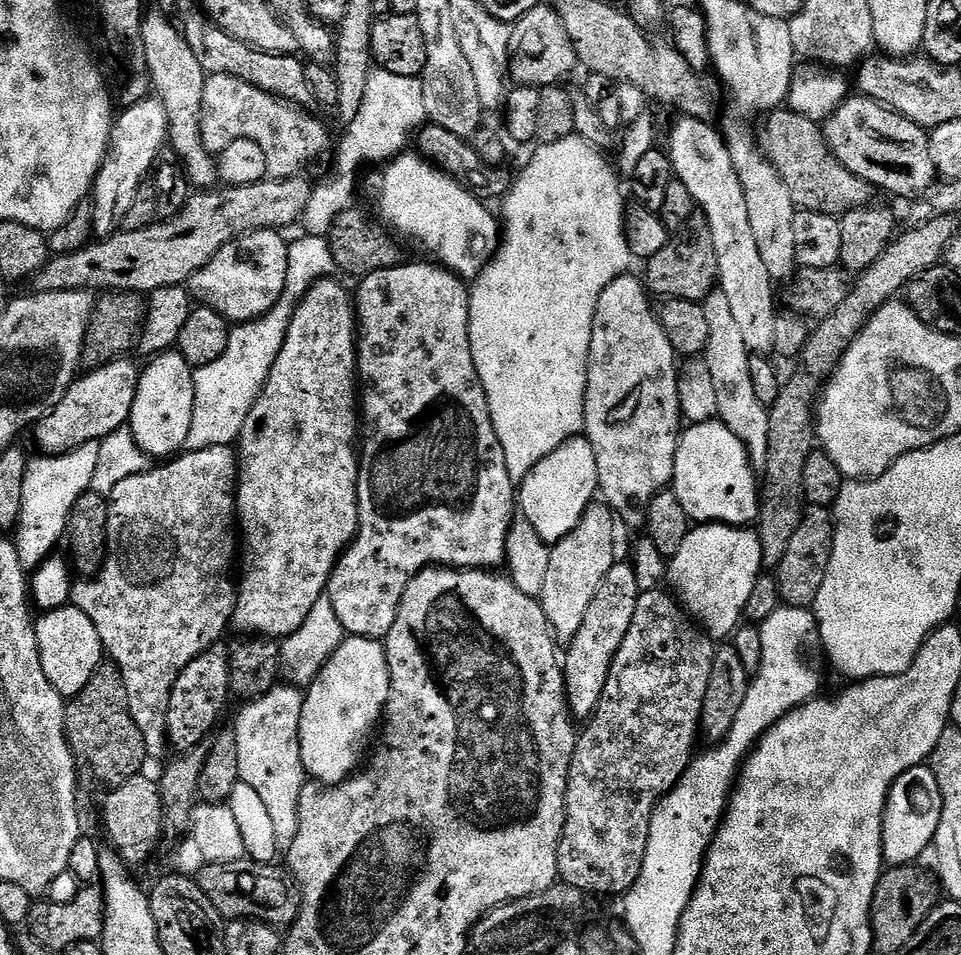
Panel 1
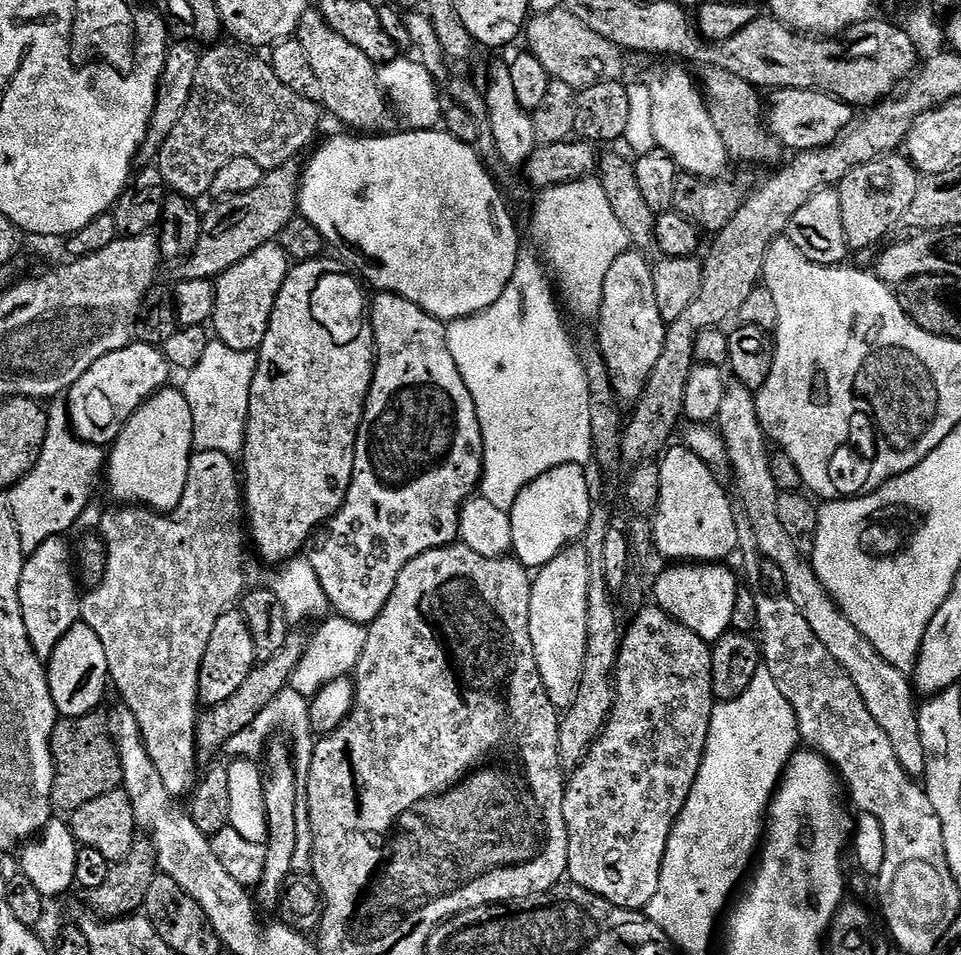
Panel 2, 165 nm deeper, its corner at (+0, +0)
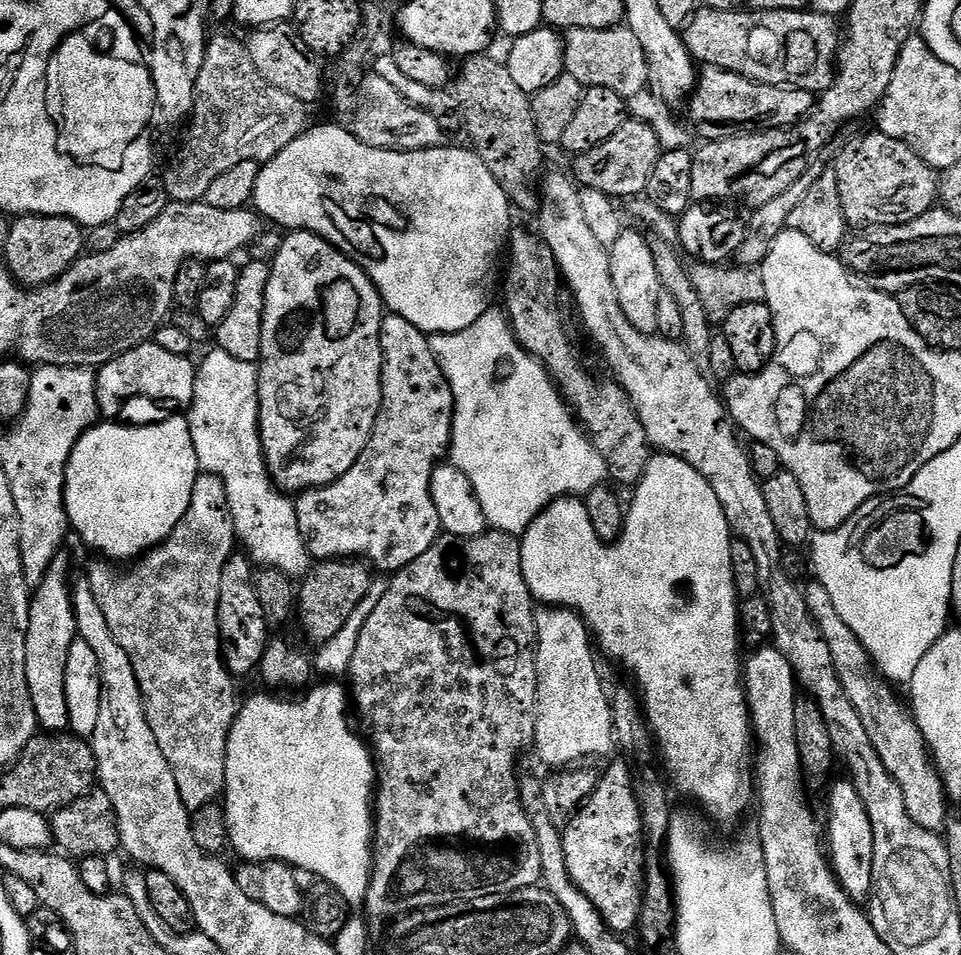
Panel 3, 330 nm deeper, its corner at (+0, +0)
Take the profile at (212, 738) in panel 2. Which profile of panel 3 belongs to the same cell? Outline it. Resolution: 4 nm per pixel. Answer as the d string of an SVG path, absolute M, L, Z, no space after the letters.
M337 558L317 563L298 588L300 624L310 639L321 646L334 638L340 630L352 624L352 615L358 604L373 591L374 572L367 563L356 558Z

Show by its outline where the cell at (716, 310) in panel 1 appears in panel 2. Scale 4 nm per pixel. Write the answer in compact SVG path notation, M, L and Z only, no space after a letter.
M736 382L733 385L733 388L731 385L725 391L720 403L718 436L724 442L724 451L728 453L727 467L732 468L736 492L744 503L745 514L748 515L745 517L752 528L755 551L780 571L780 576L784 579L783 595L794 602L794 606L798 606L806 622L810 622L810 628L814 630L818 642L822 642L822 646L830 650L830 654L846 670L854 686L858 686L862 702L866 702L866 708L870 710L870 714L874 714L878 726L886 730L886 738L890 738L902 770L906 770L910 777L923 777L926 754L922 750L918 700L914 695L913 685L905 673L890 666L890 662L886 662L886 658L882 658L878 650L874 650L874 646L857 630L854 622L850 622L850 618L846 618L846 614L840 611L840 607L812 568L811 559L805 553L804 556L800 553L801 545L790 538L786 526L782 526L782 518L778 518L778 498L781 491L776 488L771 473L770 441L756 413L756 397L753 389L744 384Z

